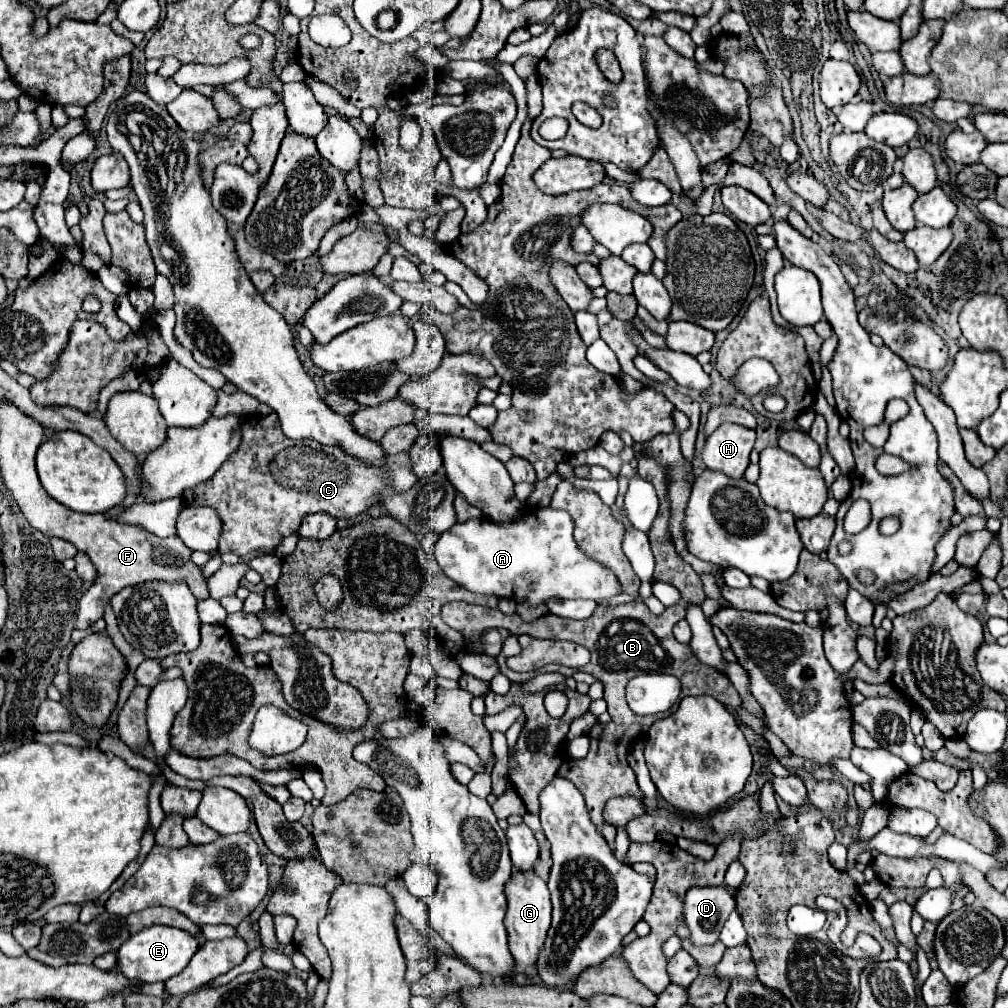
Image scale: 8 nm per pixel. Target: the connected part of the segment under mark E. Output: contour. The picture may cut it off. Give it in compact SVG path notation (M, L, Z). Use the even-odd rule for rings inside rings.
M151 926L133 934L117 952L117 970L127 978L139 978L139 982L165 982L179 974L199 948L199 940L185 930L169 926Z

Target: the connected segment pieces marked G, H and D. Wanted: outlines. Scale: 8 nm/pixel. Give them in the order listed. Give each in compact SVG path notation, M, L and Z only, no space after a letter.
M513 870L507 886L505 886L505 896L507 896L507 916L505 916L505 926L509 934L509 950L515 958L515 972L523 972L527 966L535 964L547 930L551 926L551 900L549 900L549 888L543 878L539 878L535 872L521 872Z
M723 424L707 438L703 462L709 470L719 470L729 478L743 478L753 444L755 430L737 424Z
M727 886L691 888L685 896L685 922L691 930L691 942L715 944L731 910L735 910L735 898Z

